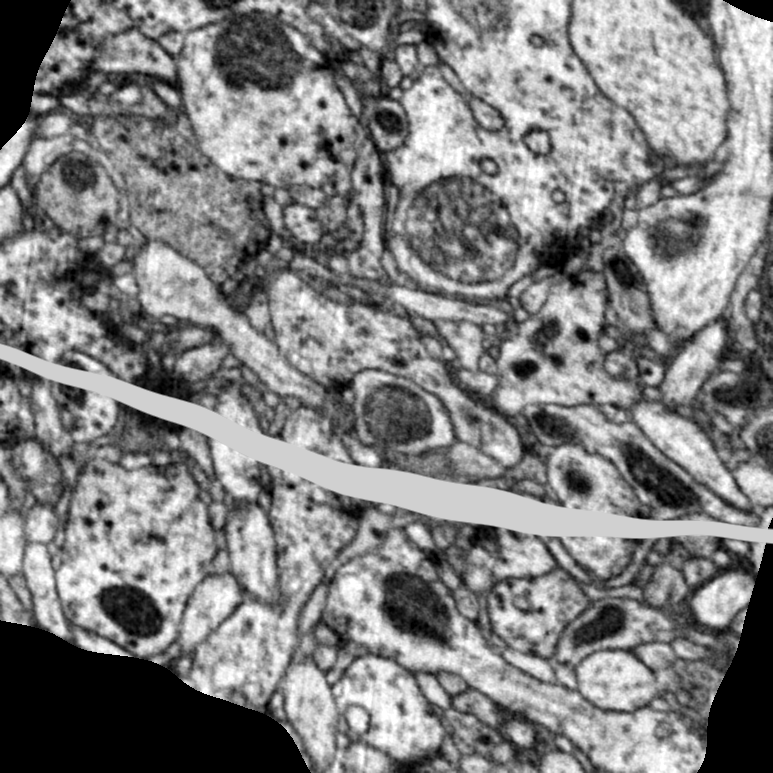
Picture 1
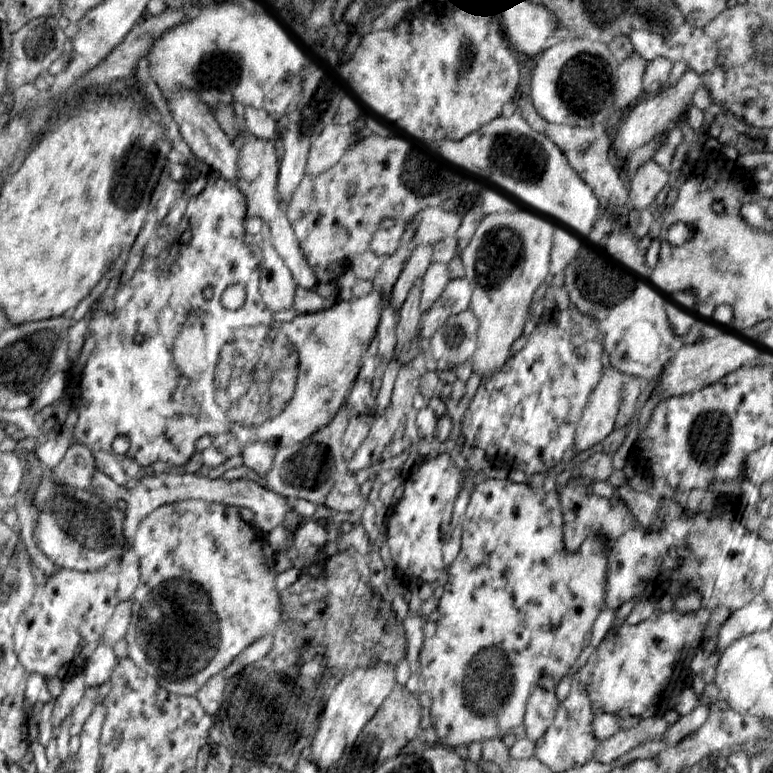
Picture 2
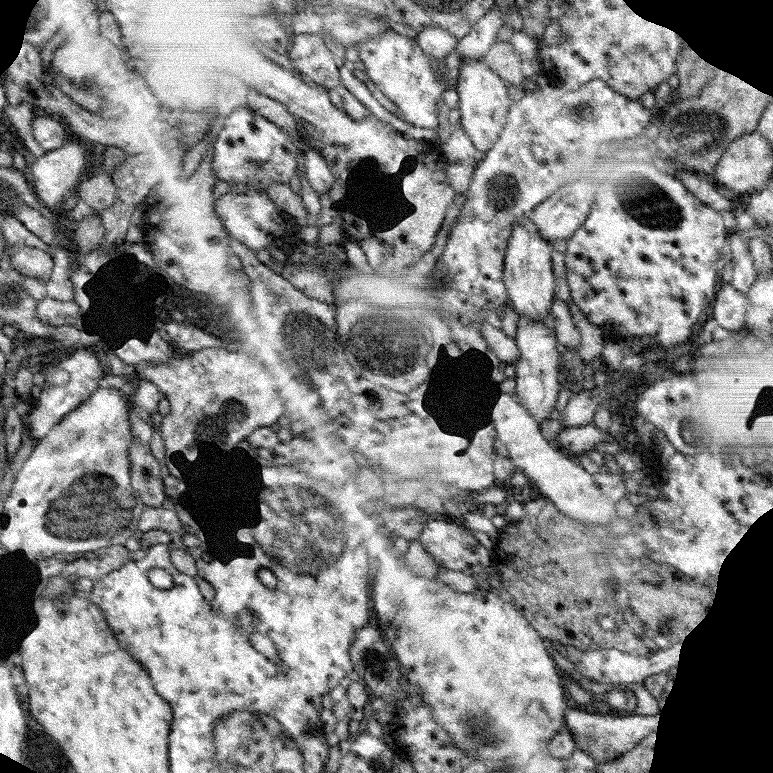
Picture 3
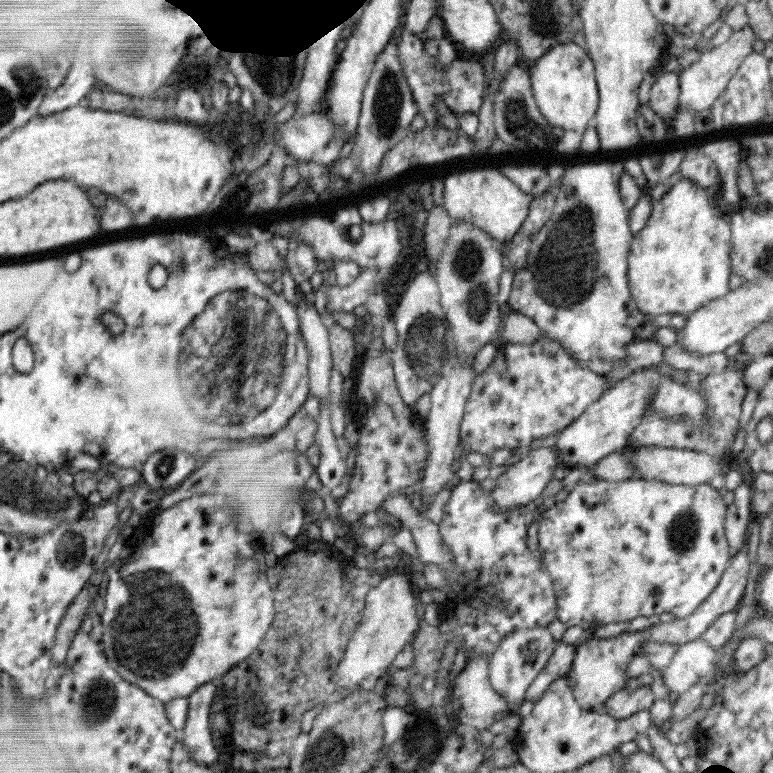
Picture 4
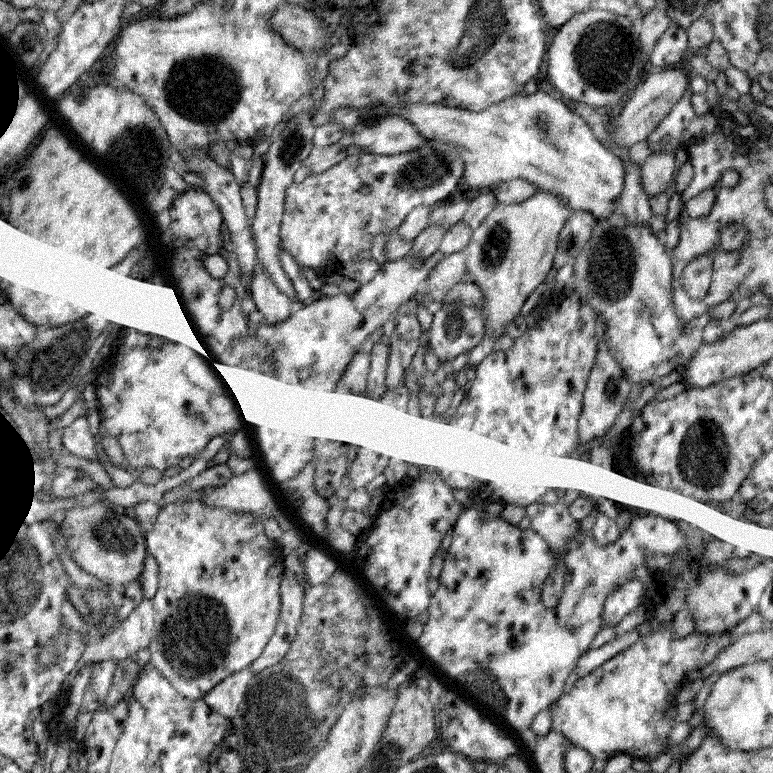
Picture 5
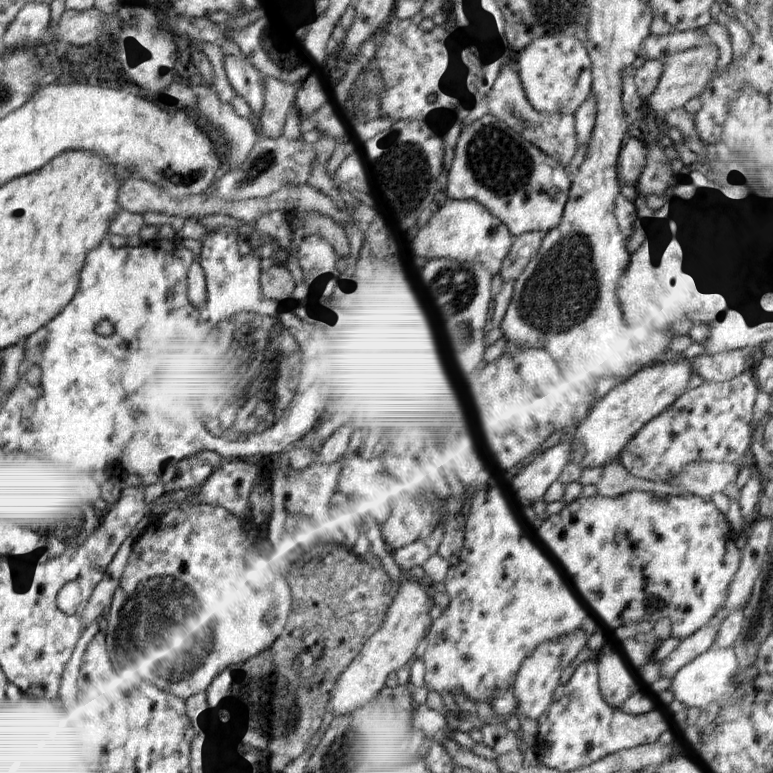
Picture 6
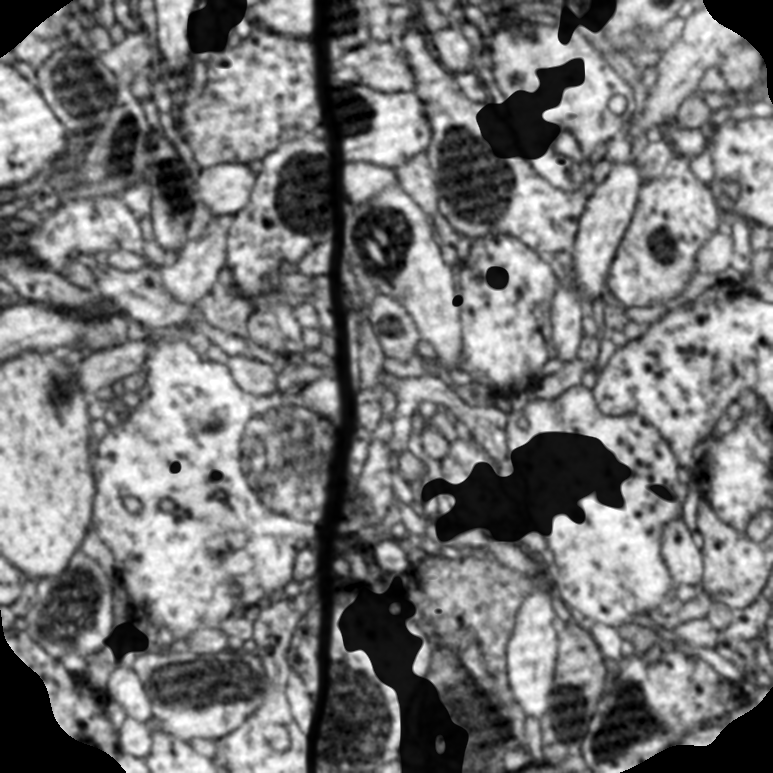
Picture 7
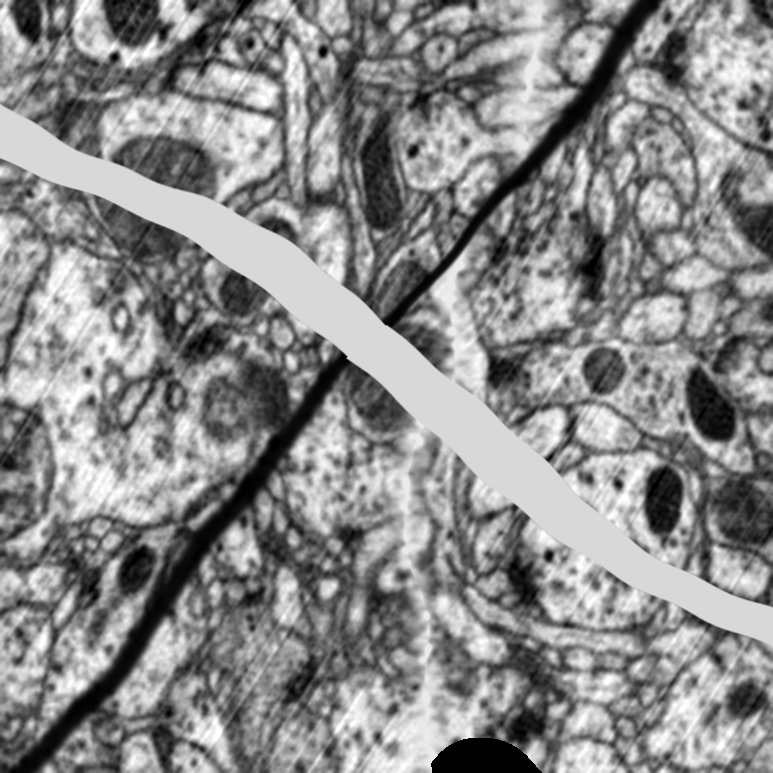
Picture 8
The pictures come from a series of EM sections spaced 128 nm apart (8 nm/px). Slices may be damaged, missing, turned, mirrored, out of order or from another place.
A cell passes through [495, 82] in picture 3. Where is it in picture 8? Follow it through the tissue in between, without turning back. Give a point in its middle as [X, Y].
[653, 318]

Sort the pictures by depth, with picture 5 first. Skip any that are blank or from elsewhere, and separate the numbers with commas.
5, 2, 7, 6, 4, 1, 3, 8

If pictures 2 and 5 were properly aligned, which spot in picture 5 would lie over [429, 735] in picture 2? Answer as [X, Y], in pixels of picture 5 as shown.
[438, 741]

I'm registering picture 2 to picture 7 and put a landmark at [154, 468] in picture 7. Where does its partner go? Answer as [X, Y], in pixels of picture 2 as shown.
[144, 304]

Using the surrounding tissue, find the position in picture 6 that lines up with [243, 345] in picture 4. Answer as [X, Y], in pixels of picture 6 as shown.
[250, 363]

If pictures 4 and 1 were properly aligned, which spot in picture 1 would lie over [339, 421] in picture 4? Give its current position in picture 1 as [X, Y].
[365, 311]

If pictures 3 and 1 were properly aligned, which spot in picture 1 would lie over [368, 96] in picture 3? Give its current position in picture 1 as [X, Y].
[428, 681]

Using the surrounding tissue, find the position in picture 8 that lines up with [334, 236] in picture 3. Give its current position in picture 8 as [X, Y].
[488, 245]

